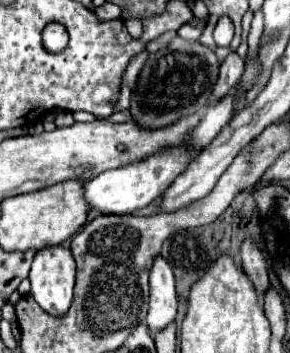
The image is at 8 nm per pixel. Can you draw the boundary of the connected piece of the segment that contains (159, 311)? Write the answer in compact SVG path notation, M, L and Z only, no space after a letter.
M163 255L153 257L149 285L151 285L151 297L149 297L147 327L151 331L159 331L165 325L169 325L177 315L175 275Z

